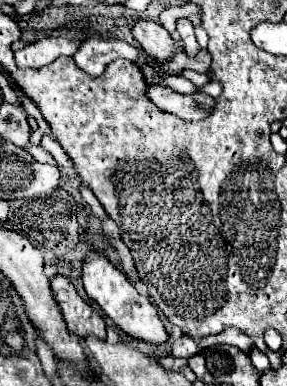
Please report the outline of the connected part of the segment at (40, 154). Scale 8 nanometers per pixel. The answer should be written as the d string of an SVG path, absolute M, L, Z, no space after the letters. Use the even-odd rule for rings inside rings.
M28 146L26 148L32 156L34 156L34 160L38 160L38 162L44 162L44 164L52 164L52 166L60 166L56 160L54 160L54 156L48 152L48 150L44 150L42 146Z

